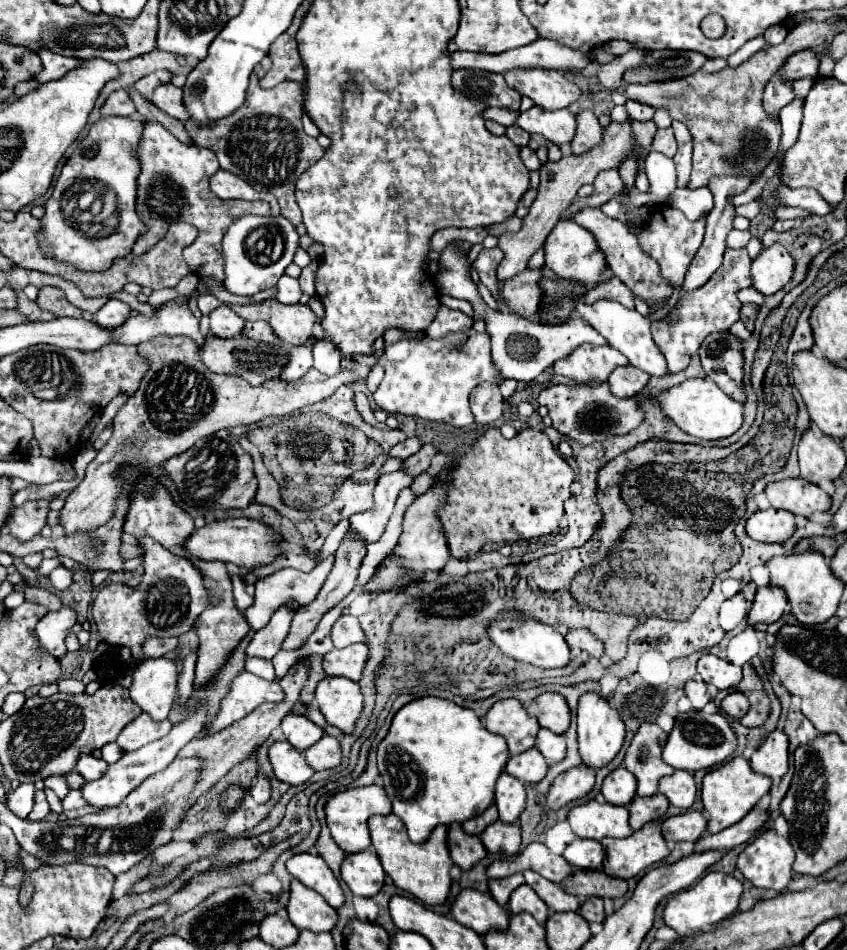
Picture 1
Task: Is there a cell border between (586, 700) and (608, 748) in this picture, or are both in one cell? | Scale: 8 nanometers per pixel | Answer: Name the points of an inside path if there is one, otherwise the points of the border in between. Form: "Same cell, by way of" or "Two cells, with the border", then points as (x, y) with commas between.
Same cell, by way of (598, 742)

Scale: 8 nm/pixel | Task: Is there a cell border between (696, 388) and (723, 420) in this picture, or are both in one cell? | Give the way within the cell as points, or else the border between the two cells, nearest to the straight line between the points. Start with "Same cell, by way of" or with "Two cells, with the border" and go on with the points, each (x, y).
Same cell, by way of (706, 405)

